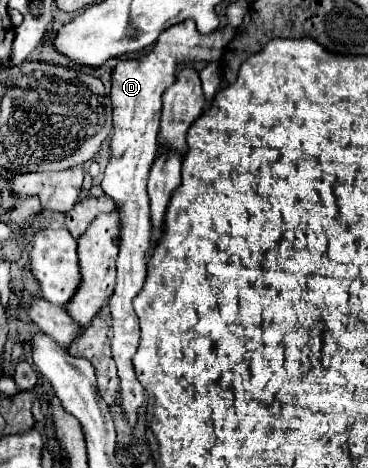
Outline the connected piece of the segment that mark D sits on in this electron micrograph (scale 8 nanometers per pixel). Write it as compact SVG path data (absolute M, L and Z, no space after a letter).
M187 19L183 23L177 23L175 27L169 27L167 31L163 31L157 39L155 51L137 57L137 59L125 59L119 61L113 75L111 75L111 107L113 107L113 139L111 139L111 159L109 165L105 169L103 181L101 181L101 189L113 197L115 205L121 211L121 241L119 241L119 257L117 257L117 285L115 285L115 293L109 299L109 309L111 309L111 331L113 331L113 339L111 339L111 351L113 351L113 359L117 363L119 369L119 405L123 407L123 413L131 425L131 429L135 427L137 421L137 411L145 401L145 389L141 387L141 383L135 377L135 369L133 369L133 355L137 351L137 343L139 343L139 321L137 315L133 311L133 297L143 289L145 277L147 277L147 255L151 249L151 221L149 221L149 197L147 197L147 177L149 177L149 169L155 161L157 155L157 133L159 133L159 119L161 119L161 95L165 93L165 89L175 83L175 75L177 75L177 67L183 63L193 63L193 61L219 61L223 55L223 49L227 47L227 43L233 39L235 29L231 29L229 25L223 29L217 29L209 35L201 35L195 27L195 21Z

